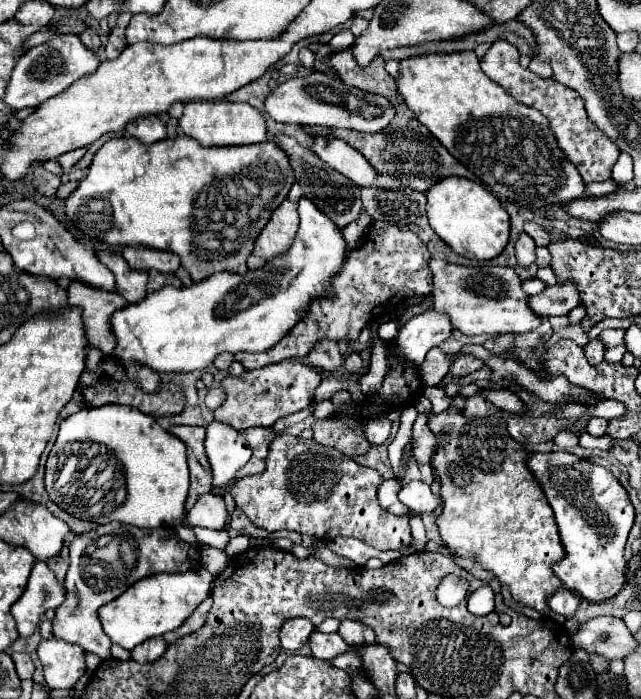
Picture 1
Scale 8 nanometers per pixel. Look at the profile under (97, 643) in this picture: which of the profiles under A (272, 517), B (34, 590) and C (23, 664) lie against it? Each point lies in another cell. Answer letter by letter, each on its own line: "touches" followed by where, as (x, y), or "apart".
A: apart
B: touches (65, 595)
C: apart

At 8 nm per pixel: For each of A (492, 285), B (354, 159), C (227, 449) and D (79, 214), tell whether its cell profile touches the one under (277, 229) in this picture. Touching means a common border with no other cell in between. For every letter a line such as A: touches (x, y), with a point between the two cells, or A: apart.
A: apart
B: apart
C: apart
D: touches (265, 225)

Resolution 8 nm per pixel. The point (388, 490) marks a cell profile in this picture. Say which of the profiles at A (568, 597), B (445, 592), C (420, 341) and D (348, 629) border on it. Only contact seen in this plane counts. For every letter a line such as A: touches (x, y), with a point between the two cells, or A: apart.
A: apart
B: apart
C: apart
D: apart

